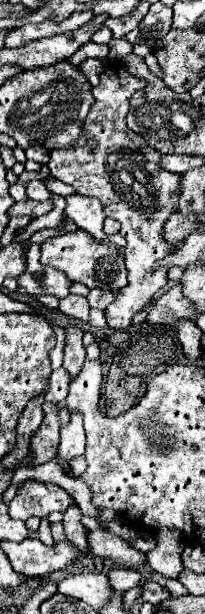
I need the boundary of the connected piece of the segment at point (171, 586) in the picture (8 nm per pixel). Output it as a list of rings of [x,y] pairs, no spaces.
[[[154,573],[152,575],[160,585],[164,585],[170,593],[172,593],[172,597],[180,597],[180,595],[186,595],[188,591],[184,591],[184,585],[180,585],[176,579],[172,581],[172,579],[166,579],[166,577],[162,577],[162,575],[158,575],[158,573]]]

